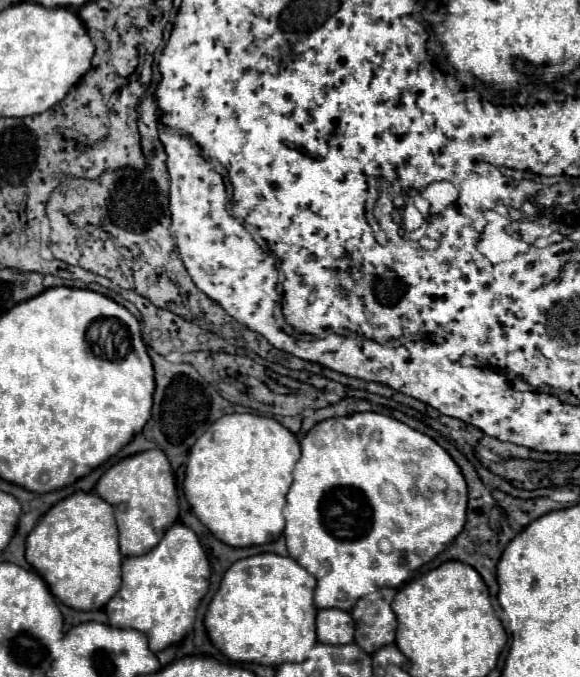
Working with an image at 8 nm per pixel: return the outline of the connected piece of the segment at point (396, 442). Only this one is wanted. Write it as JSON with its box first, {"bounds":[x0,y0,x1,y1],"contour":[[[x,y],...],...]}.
{"bounds":[283,413,467,611],"contour":[[[355,413],[349,417],[321,421],[303,437],[301,459],[295,465],[293,485],[287,493],[287,503],[283,507],[283,515],[287,521],[283,535],[287,541],[289,557],[293,557],[297,563],[301,563],[301,567],[305,567],[317,579],[315,607],[317,609],[337,607],[337,609],[349,611],[349,609],[353,609],[357,599],[373,593],[379,587],[401,587],[403,583],[410,580],[412,573],[423,563],[429,563],[433,557],[437,557],[441,551],[445,551],[451,545],[451,541],[461,533],[465,519],[467,519],[467,483],[461,475],[461,469],[451,459],[451,455],[443,447],[439,447],[431,437],[407,427],[405,423],[401,423],[393,417],[381,415],[381,413]]]}

